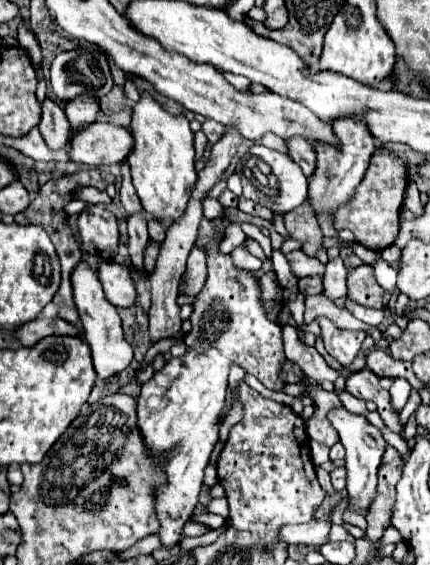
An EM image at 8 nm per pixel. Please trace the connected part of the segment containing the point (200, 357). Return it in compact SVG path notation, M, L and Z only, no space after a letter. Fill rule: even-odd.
M203 218L199 228L197 244L207 246L207 266L209 276L201 290L201 294L195 300L195 310L191 314L193 330L185 336L187 354L183 358L171 358L147 384L141 388L139 404L137 404L137 424L139 432L143 436L145 452L155 460L155 464L165 472L165 484L157 486L155 490L155 514L159 520L159 530L155 532L161 538L163 548L173 548L181 540L181 530L185 522L191 518L197 496L201 492L203 484L203 470L209 464L209 456L219 440L219 426L217 418L221 416L221 410L225 408L225 394L227 394L227 376L231 362L245 368L247 374L253 374L265 388L281 392L285 382L281 382L281 366L285 362L283 354L283 338L281 338L281 326L271 322L265 316L265 308L259 300L261 290L257 286L257 280L251 276L251 272L243 272L233 268L231 256L223 256L219 252L219 240L213 240L213 224L211 220Z

